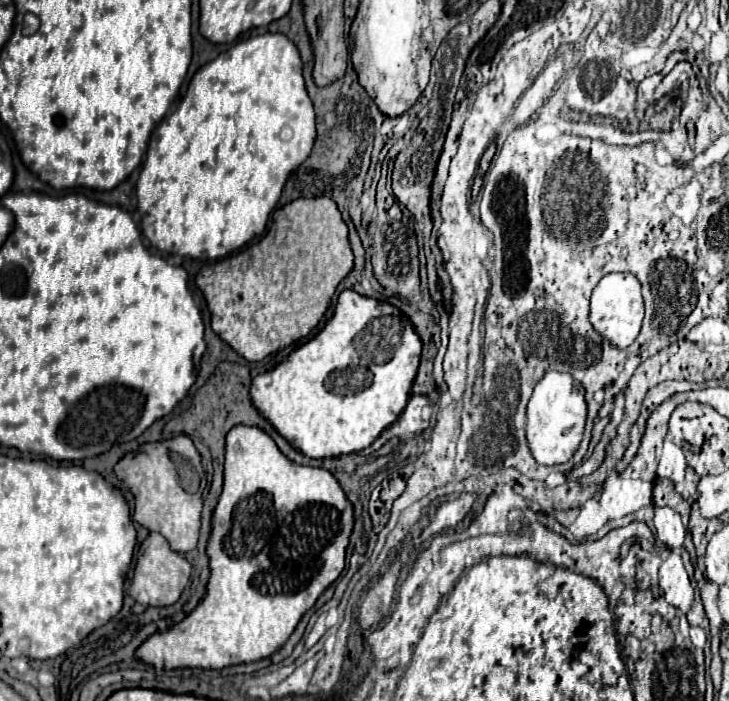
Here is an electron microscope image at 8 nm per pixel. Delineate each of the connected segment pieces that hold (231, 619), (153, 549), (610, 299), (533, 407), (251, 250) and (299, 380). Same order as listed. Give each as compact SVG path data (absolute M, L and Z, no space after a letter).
M235 425L225 439L223 491L213 511L207 541L211 573L205 597L181 623L145 639L135 651L137 659L155 669L223 669L271 657L289 639L303 613L343 571L351 531L353 505L327 469L293 465L265 431Z
M149 533L149 537L139 545L137 563L135 563L133 579L129 585L129 595L145 607L147 605L153 605L153 607L173 605L179 599L181 591L185 589L189 575L191 575L189 561L183 555L171 551L167 541L159 533Z
M609 273L605 275L591 295L591 313L589 321L595 327L595 331L605 337L613 347L625 349L629 347L635 337L639 335L641 321L643 321L643 297L641 297L641 285L635 275L631 273Z
M559 371L545 373L543 379L535 385L533 395L527 403L525 433L535 461L539 465L559 465L569 461L581 443L585 419L587 419L587 403L583 387L569 373Z
M299 197L287 203L283 211L293 221L293 227L281 247L275 247L271 229L261 241L213 263L213 273L209 279L202 281L201 272L196 277L196 285L203 293L211 313L211 329L247 361L261 361L263 357L307 337L309 331L321 321L321 315L327 311L339 281L353 269L347 225L343 223L333 199Z
M345 289L323 329L291 351L287 361L257 375L249 397L259 415L303 455L323 459L357 453L369 447L405 409L419 355L421 339L397 307Z

